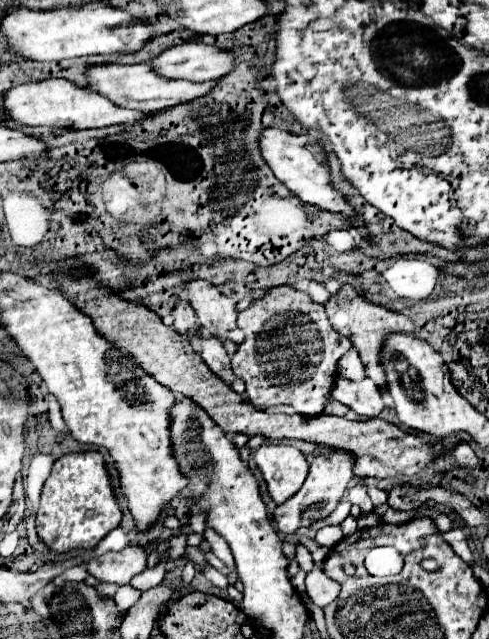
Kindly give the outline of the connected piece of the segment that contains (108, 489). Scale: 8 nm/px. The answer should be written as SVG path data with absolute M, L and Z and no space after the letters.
M99 451L69 453L53 463L53 471L43 485L37 511L37 533L51 551L65 553L77 547L95 547L111 529L121 523L121 517L123 513Z

